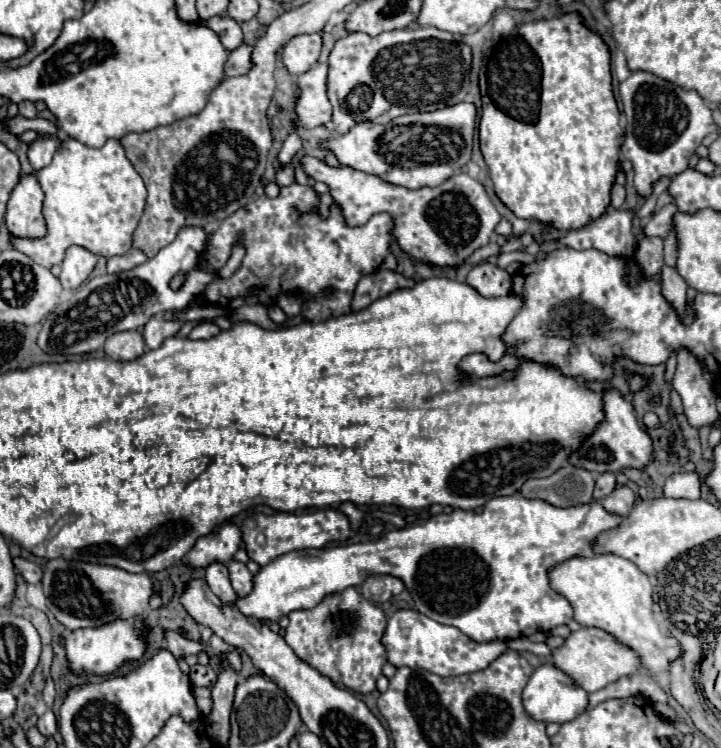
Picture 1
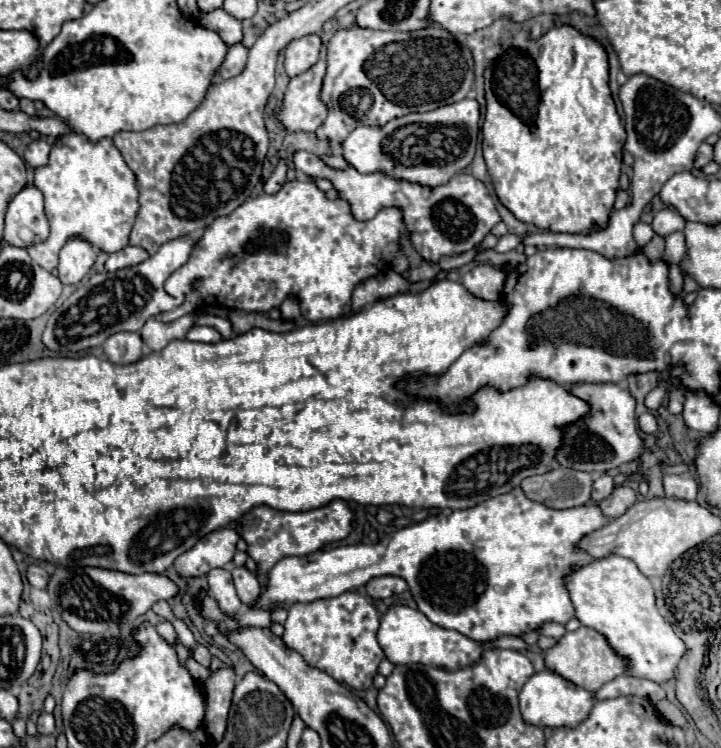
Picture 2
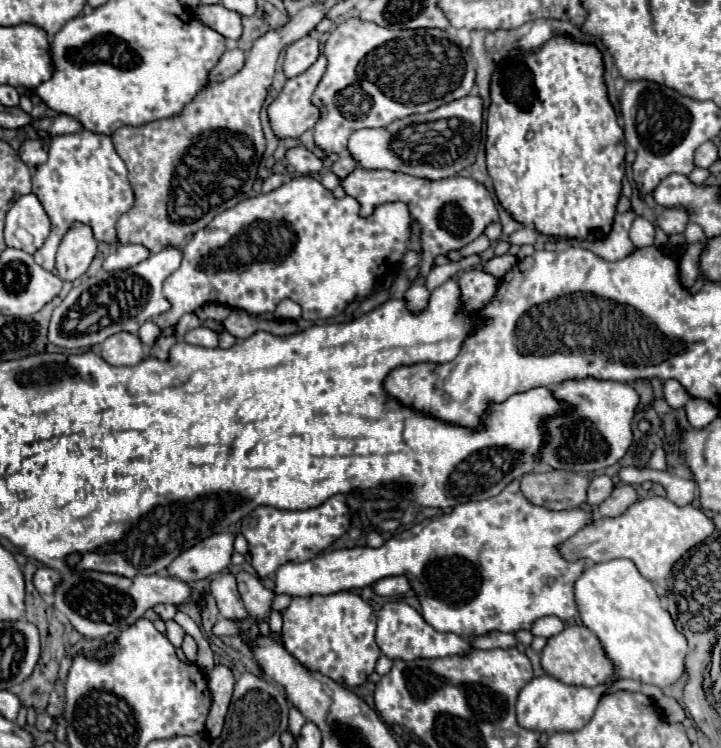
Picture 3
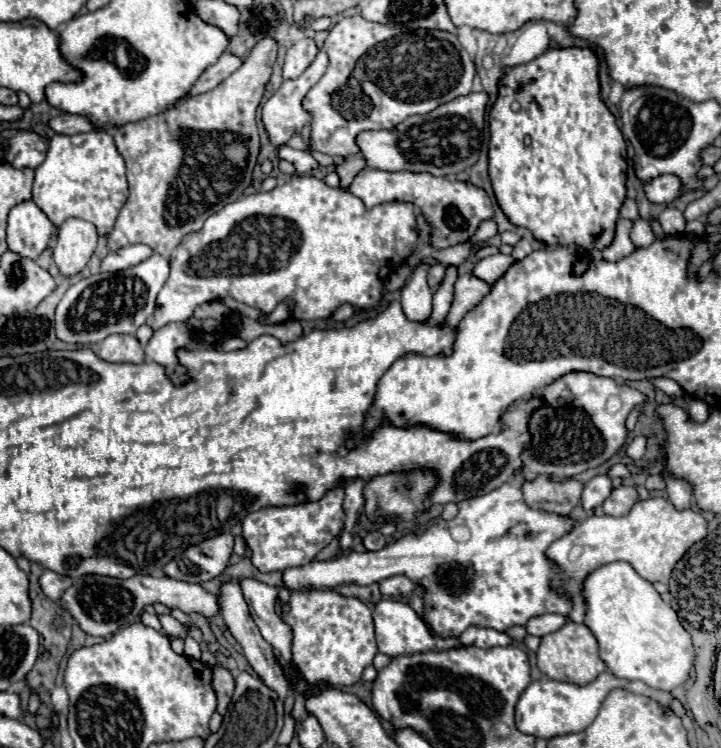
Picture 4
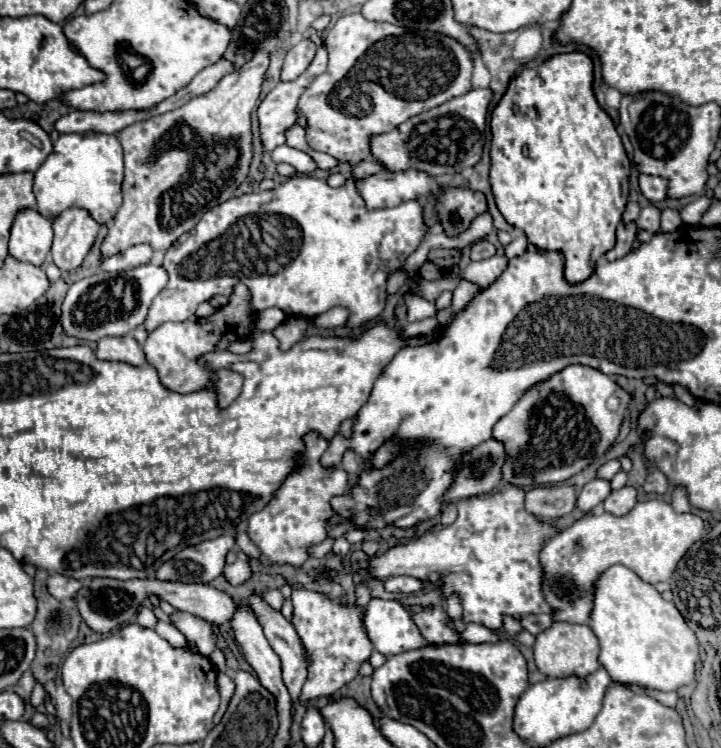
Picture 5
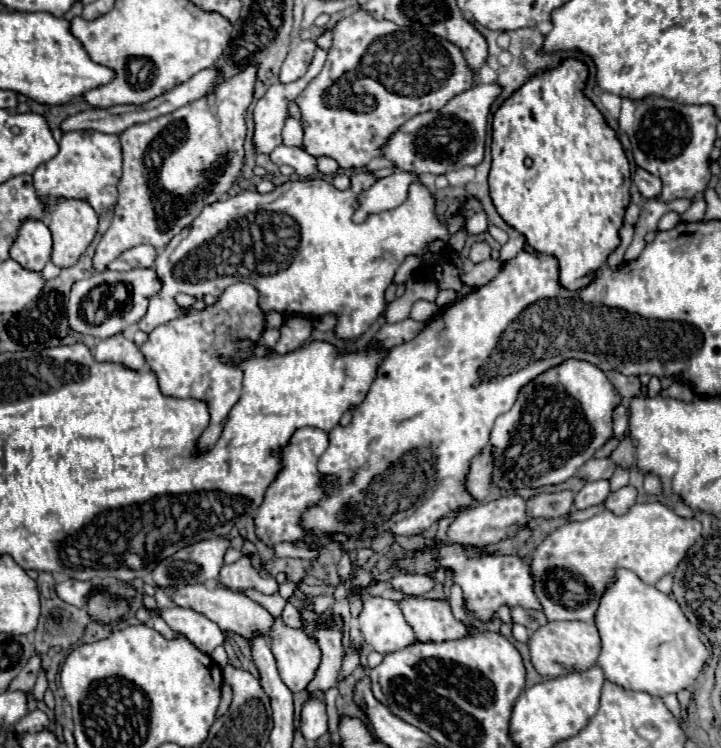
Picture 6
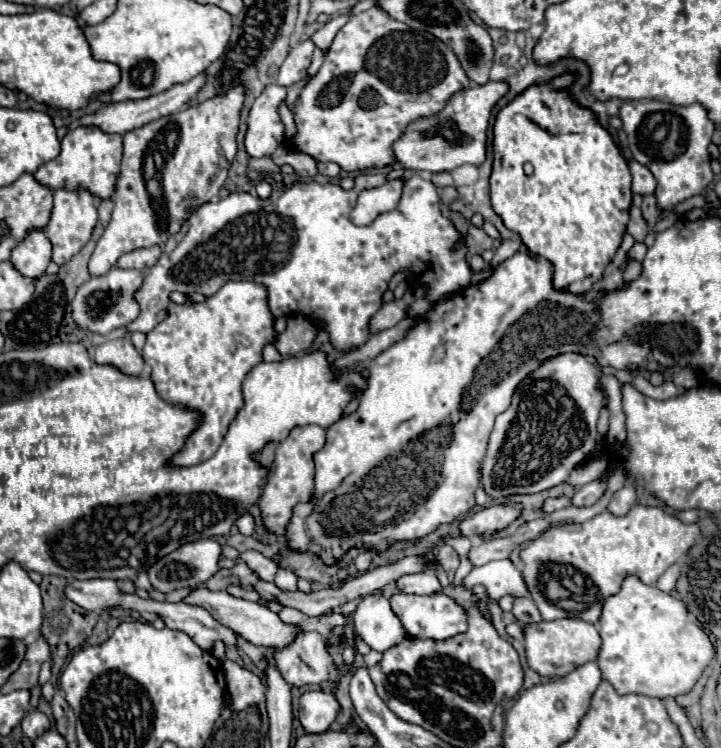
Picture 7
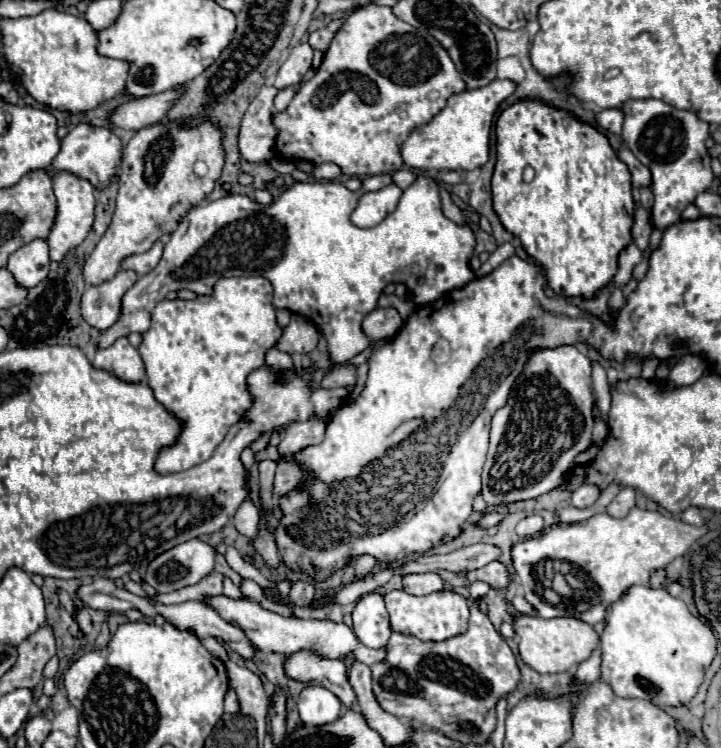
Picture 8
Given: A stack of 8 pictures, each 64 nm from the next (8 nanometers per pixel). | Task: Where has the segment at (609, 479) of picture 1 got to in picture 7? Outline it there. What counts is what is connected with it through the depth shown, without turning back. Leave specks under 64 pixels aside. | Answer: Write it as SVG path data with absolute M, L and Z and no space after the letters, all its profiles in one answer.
M606 480L588 482L572 496L572 504L574 506L592 506L604 496L604 492L606 492Z

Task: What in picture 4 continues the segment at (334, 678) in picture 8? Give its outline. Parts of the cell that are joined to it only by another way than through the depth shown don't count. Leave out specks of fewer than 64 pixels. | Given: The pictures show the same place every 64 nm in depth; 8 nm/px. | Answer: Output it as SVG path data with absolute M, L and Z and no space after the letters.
M240 578L240 588L244 592L244 600L250 608L250 614L262 632L262 638L282 656L284 664L292 666L292 632L288 632L288 624L284 624L282 618L274 612L278 590L274 586L262 584L256 578Z

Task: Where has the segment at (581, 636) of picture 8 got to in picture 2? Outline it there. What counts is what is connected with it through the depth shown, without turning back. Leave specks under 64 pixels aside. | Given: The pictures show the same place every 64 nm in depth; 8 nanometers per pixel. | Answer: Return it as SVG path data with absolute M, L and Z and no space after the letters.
M580 626L574 632L566 632L556 646L552 646L550 650L546 650L544 654L546 660L546 668L558 672L560 676L564 676L566 680L570 680L572 684L588 690L588 692L596 692L598 688L602 688L606 682L614 680L616 676L622 676L628 672L628 660L620 654L614 652L614 648L608 644L608 640L586 626Z

